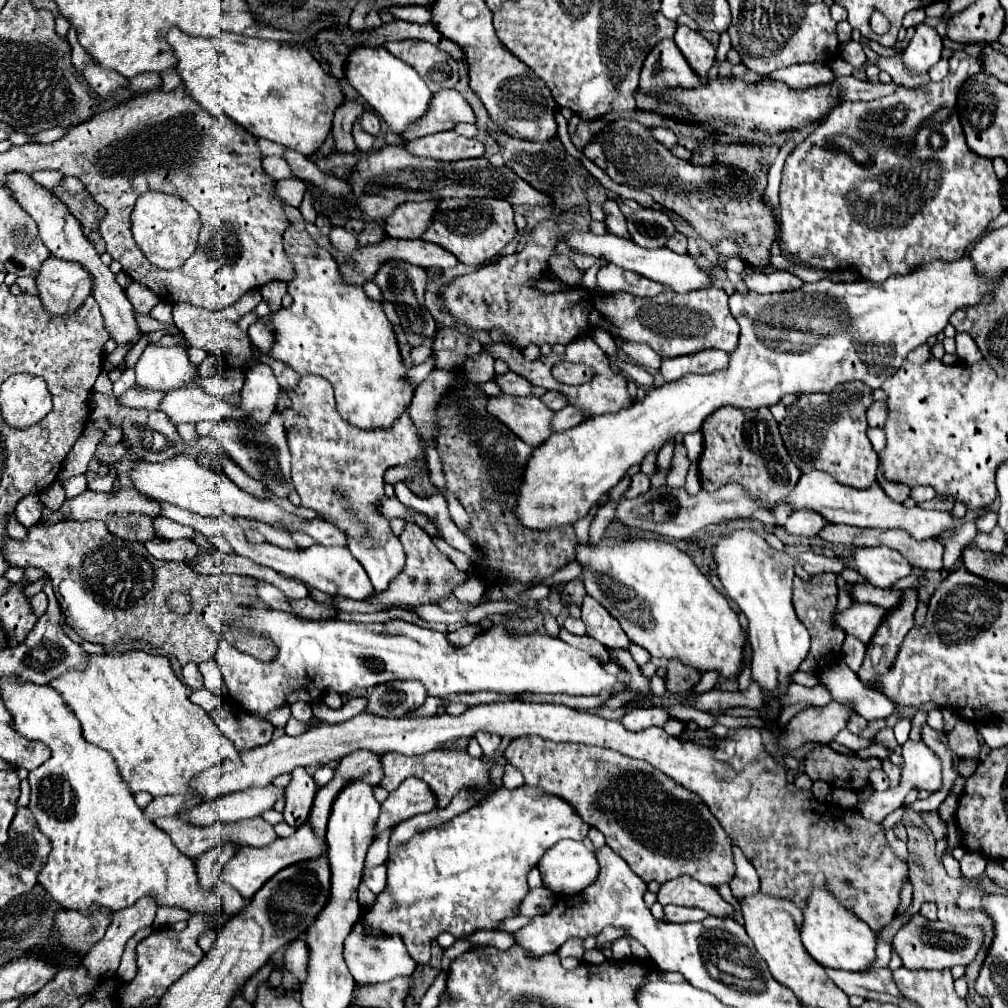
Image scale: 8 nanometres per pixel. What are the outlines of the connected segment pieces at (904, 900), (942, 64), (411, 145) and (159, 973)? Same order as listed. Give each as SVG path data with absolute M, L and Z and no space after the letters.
M910 881L904 885L904 889L902 889L900 893L900 905L898 906L898 909L896 910L896 916L903 913L908 905L910 905L910 901L912 901L912 885L910 885Z
M946 59L938 61L938 63L928 71L928 75L930 75L932 81L942 81L942 79L948 75L948 61L946 61Z
M440 131L412 139L406 143L406 149L416 157L428 157L436 161L460 161L484 155L484 145L478 139L468 139L456 131Z
M190 913L190 919L188 919L188 927L180 933L176 933L174 929L170 927L164 927L164 929L156 929L154 933L150 933L144 941L140 941L137 945L137 963L138 973L136 977L120 991L120 1005L122 1007L138 1007L144 999L148 997L162 997L166 993L166 989L178 981L188 969L196 967L200 963L200 959L204 957L202 949L198 947L198 937L210 929L210 923L208 923L208 917L210 915L204 915L204 913Z

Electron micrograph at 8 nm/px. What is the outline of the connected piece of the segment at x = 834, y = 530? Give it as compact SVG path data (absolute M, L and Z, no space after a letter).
M826 525L820 533L822 539L830 541L830 543L842 543L842 545L858 545L858 547L876 547L876 545L886 545L892 547L896 551L900 551L912 565L914 573L920 575L924 571L940 571L942 565L942 553L944 547L938 539L926 539L926 541L916 541L914 537L910 537L910 533L906 533L904 529L854 529L850 525Z

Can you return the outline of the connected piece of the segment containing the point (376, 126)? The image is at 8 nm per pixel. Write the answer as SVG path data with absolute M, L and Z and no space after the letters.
M364 111L358 121L360 121L360 125L362 125L362 129L366 133L370 133L370 135L380 133L380 119L378 119L378 115L374 111Z

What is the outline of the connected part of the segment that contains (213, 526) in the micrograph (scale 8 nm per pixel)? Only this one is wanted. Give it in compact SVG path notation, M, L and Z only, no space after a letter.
M158 501L158 505L162 505L162 515L190 525L196 531L200 531L202 535L222 535L228 539L228 543L232 545L232 549L242 555L248 557L260 565L266 565L286 577L294 577L314 589L324 591L326 595L342 595L342 597L350 597L350 599L366 599L374 593L374 587L370 585L370 577L366 577L366 571L362 569L362 565L350 555L350 551L346 547L322 547L322 545L312 545L308 549L282 549L278 545L272 543L262 543L262 545L252 545L244 539L244 531L234 523L232 517L228 515L220 515L220 517L202 517L196 513L190 513L188 509L178 509L176 505L166 505L162 501Z

